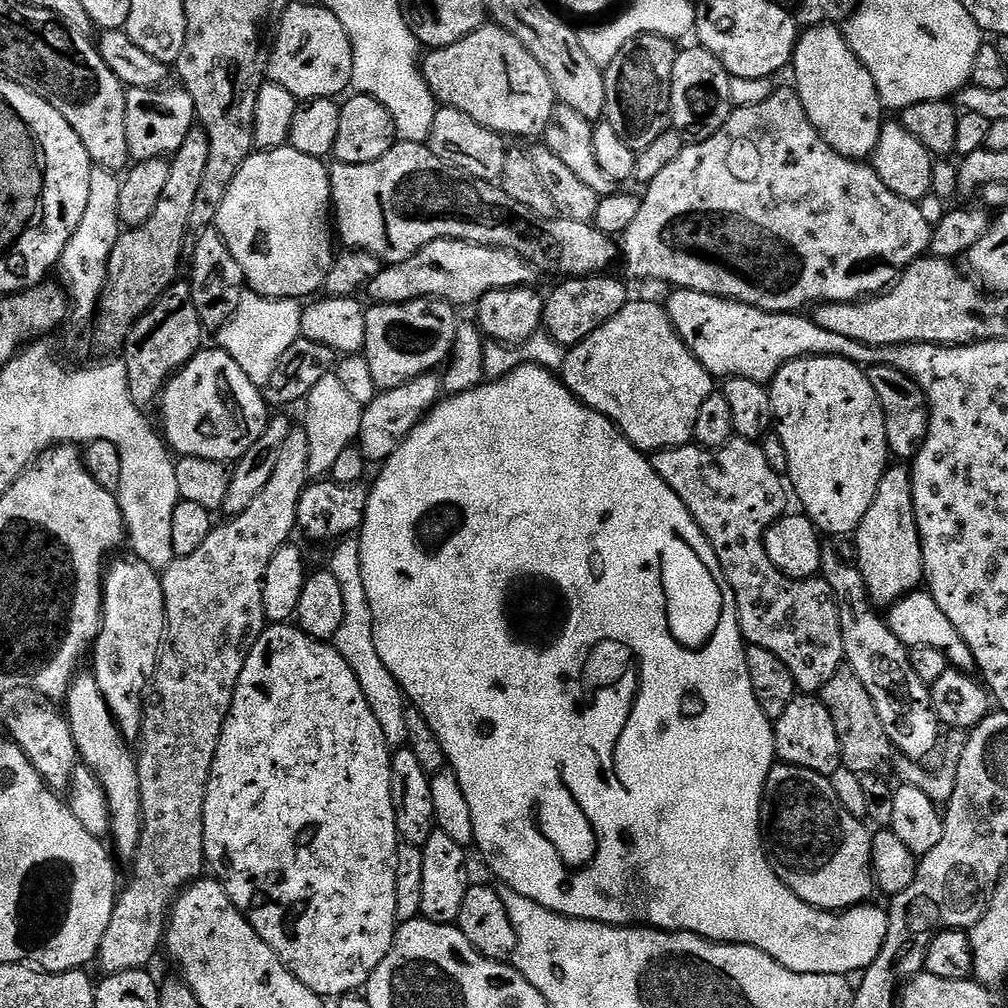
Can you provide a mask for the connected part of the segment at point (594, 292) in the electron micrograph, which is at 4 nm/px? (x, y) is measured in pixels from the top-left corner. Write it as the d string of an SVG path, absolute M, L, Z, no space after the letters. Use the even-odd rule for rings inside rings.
M612 274L574 276L561 279L559 283L560 285L552 293L547 293L544 301L543 327L548 335L554 337L558 343L565 346L581 344L590 334L594 334L594 330L598 330L598 326L610 322L610 318L614 318L614 314L618 314L618 310L622 310L630 303L627 286L622 281L615 280Z

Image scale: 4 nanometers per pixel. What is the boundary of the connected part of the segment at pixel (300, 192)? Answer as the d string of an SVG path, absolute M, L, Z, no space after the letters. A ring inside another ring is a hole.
M285 146L253 151L230 182L215 227L230 246L234 262L242 266L251 291L279 300L303 301L304 296L315 297L323 289L334 259L329 171L321 157L298 154Z

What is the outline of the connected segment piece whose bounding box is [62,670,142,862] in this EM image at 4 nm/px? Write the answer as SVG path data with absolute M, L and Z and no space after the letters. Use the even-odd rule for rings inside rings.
M77 671L70 682L68 694L62 701L63 711L70 726L70 734L74 738L74 746L78 753L79 763L84 764L98 778L102 790L106 794L106 802L112 819L110 833L111 847L116 847L115 855L121 856L125 862L136 859L136 851L140 845L142 834L142 794L138 782L136 756L128 750L129 743L120 733L112 711L106 706L102 688L98 686L95 671Z

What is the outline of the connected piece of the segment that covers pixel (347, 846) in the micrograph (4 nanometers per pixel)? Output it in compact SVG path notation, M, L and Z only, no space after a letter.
M288 622L265 627L258 642L254 642L248 651L246 666L242 666L218 750L214 754L204 803L204 858L210 872L212 868L211 875L219 880L230 902L234 902L250 926L254 926L262 942L278 954L278 958L303 984L325 998L339 998L347 992L363 989L378 962L386 958L396 940L396 852L402 841L396 835L392 801L392 754L386 734L382 734L382 726L378 726L378 718L374 718L374 710L370 710L370 702L366 702L358 678L354 678L354 670L346 666L346 658L338 654L336 647L312 639Z

